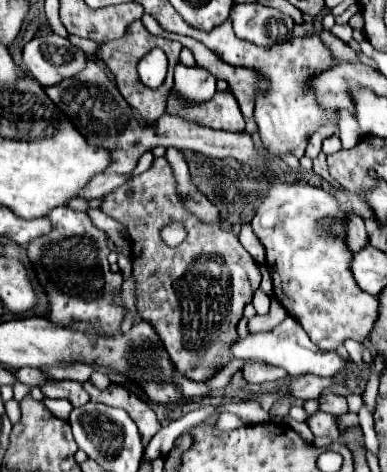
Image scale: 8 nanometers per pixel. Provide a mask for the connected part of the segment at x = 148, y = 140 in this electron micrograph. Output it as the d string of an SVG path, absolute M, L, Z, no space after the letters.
M93 59L87 61L85 69L77 77L63 79L63 83L45 87L45 93L71 119L71 123L75 123L75 129L87 139L87 143L103 147L111 153L111 163L105 169L105 175L131 173L139 157L145 151L151 151L159 145L175 147L181 151L191 149L205 157L217 157L217 159L233 157L239 163L249 163L249 165L255 165L255 155L259 155L257 147L253 145L253 139L245 131L243 133L215 131L167 113L155 125L145 125L145 127L139 125L139 121L133 117L133 109L127 105L113 79L105 73L103 65L95 63Z

